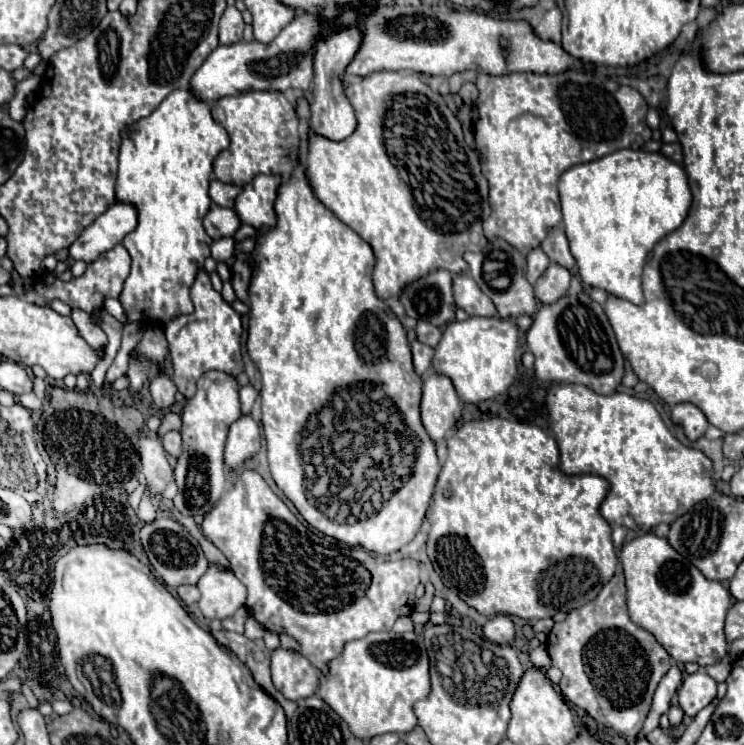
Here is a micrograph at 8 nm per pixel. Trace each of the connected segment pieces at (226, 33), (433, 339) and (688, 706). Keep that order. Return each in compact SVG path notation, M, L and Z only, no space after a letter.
M227 6L221 22L219 22L219 42L221 44L233 44L243 38L243 16L235 6Z
M419 322L415 332L417 332L417 340L431 346L431 348L435 348L437 342L441 340L441 328L437 328L437 326L429 324L429 322Z
M705 670L687 674L683 678L681 688L677 690L677 696L679 696L681 710L693 718L717 696L717 682Z

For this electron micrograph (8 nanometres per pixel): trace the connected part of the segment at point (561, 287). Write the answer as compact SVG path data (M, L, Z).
M551 262L549 268L545 270L545 274L535 282L535 296L543 304L551 304L551 302L559 300L569 290L569 278L571 278L571 274L565 266Z

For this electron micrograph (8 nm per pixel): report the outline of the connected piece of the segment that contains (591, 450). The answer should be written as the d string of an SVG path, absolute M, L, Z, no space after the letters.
M555 384L545 396L545 408L549 412L549 426L559 444L561 472L597 474L609 482L609 492L599 508L601 516L609 524L649 532L661 522L671 524L675 518L689 512L697 502L707 500L715 490L711 480L711 460L703 452L687 448L677 438L673 438L649 400L621 392L601 396L583 384Z

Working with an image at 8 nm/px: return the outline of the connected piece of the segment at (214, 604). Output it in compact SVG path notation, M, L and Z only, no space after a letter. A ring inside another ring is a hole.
M209 564L203 578L199 578L197 588L201 592L199 608L205 618L223 620L233 616L237 608L245 606L247 588L235 578L233 570L225 566Z

